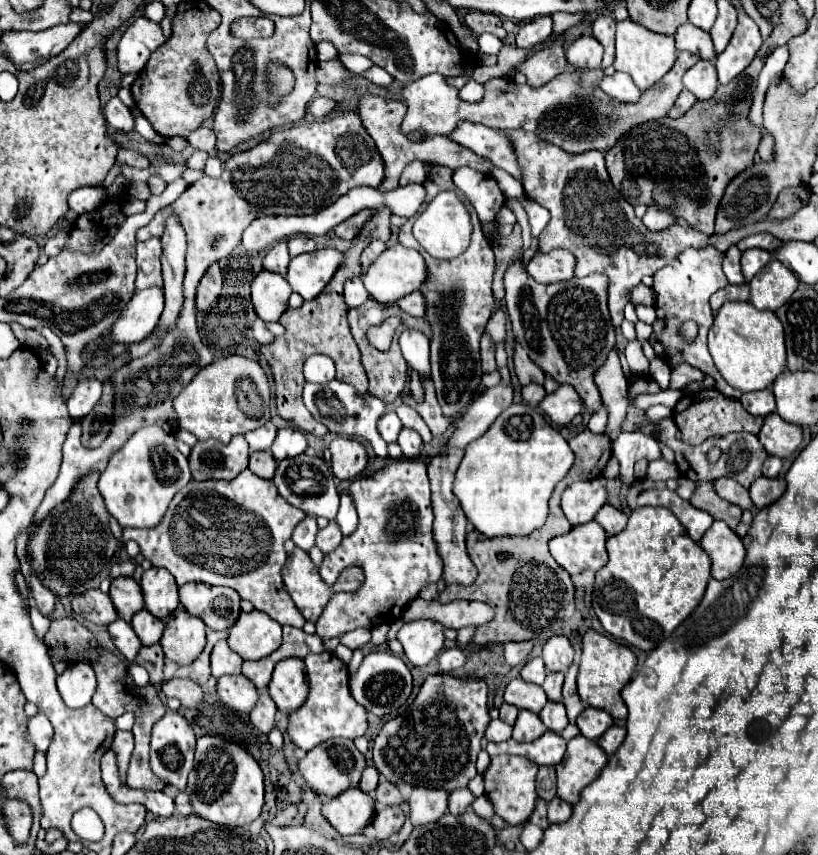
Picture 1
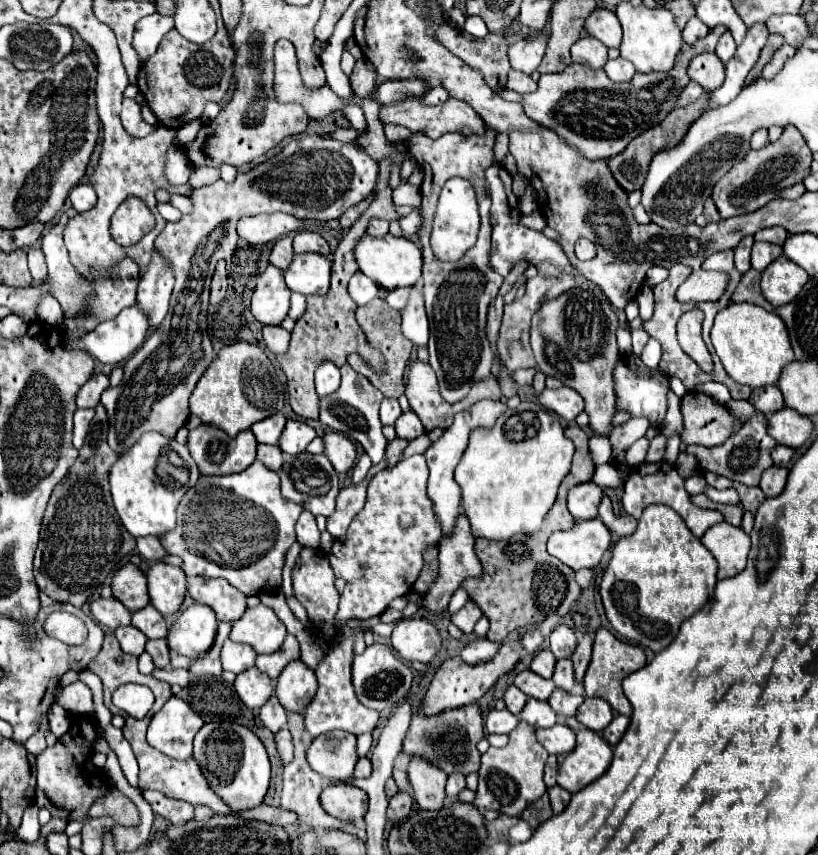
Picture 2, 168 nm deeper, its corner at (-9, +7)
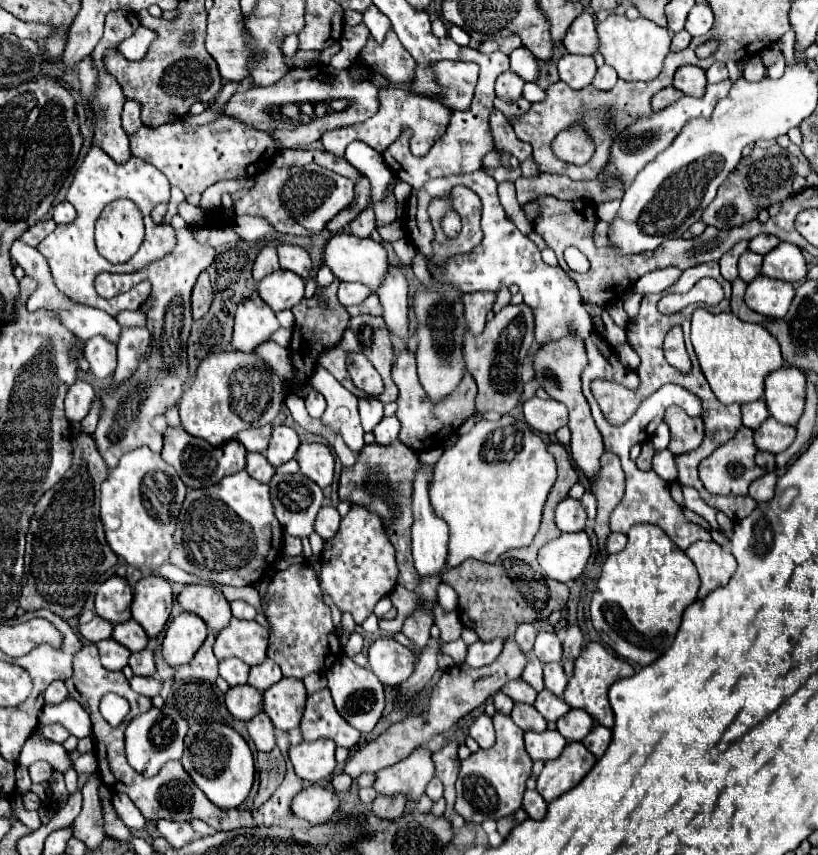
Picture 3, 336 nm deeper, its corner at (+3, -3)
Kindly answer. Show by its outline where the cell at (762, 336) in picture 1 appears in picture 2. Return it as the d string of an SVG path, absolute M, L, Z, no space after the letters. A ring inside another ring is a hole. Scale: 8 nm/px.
M732 302L724 312L720 312L714 320L710 338L726 372L738 384L748 384L750 388L776 384L782 368L794 360L788 330L782 318L750 302Z

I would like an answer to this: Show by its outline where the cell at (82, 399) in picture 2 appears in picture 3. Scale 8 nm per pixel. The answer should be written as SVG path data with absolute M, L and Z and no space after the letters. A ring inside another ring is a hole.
M76 380L66 394L66 400L64 400L68 420L70 422L80 422L90 412L92 400L94 400L92 386L84 380Z

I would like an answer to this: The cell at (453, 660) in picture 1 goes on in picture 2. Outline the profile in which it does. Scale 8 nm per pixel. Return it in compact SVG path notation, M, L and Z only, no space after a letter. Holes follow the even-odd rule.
M474 640L472 644L468 644L462 652L460 652L460 658L466 662L466 664L480 664L482 660L486 662L488 658L492 658L496 654L496 650L500 648L498 642L490 642L490 640Z

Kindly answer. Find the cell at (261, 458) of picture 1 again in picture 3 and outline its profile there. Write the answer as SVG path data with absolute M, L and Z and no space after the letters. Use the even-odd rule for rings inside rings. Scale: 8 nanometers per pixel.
M248 454L248 464L246 464L246 472L250 476L254 476L258 482L266 482L274 476L274 466L270 466L270 462L266 460L264 454Z

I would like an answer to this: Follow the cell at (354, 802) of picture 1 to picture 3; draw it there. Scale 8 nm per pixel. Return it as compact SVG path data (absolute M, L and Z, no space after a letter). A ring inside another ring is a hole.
M318 784L304 788L292 798L292 814L310 824L324 824L334 818L338 810L338 796Z

